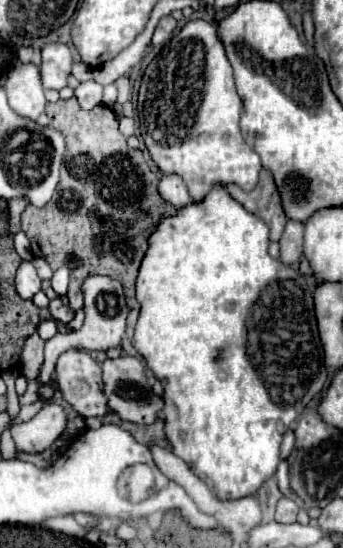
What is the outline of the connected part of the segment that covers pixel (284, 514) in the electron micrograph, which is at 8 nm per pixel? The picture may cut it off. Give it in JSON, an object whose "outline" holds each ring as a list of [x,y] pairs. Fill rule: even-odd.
{"outline":[[[282,496],[276,508],[276,520],[278,522],[296,522],[296,514],[298,514],[298,504],[292,498]]]}

